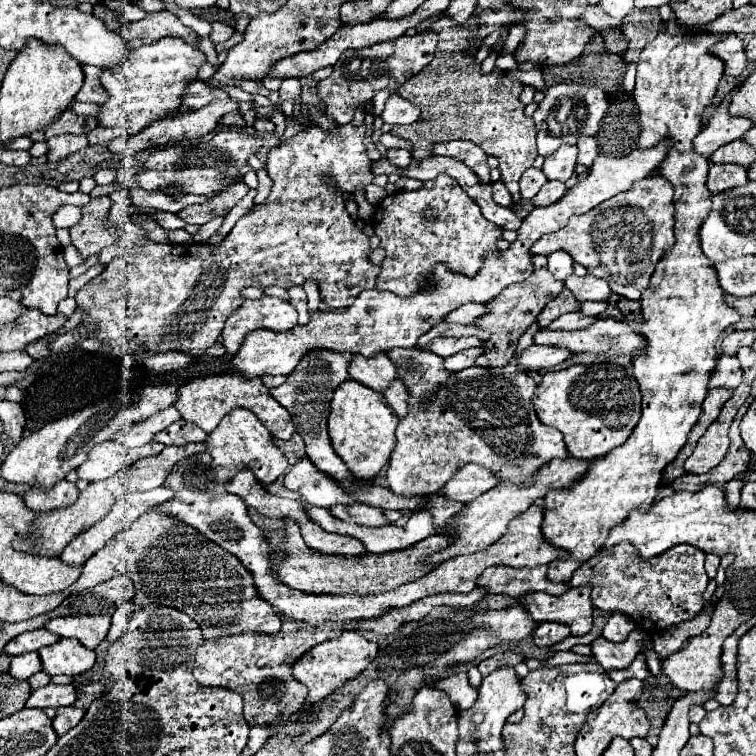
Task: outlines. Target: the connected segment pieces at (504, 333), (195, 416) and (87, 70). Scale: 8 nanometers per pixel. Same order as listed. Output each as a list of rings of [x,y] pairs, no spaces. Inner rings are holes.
[[[533,256],[533,264],[535,264],[533,274],[525,282],[505,288],[499,294],[499,298],[495,298],[493,302],[487,304],[487,308],[491,312],[485,314],[483,318],[479,318],[479,322],[475,322],[475,326],[483,328],[483,330],[489,330],[493,334],[491,340],[487,340],[483,344],[483,346],[487,346],[487,352],[477,358],[477,366],[505,366],[511,360],[511,356],[515,354],[519,338],[537,320],[537,314],[547,306],[549,300],[559,296],[559,292],[565,288],[565,282],[557,282],[549,274],[547,258],[545,256]]]
[[[235,372],[193,378],[187,384],[183,384],[181,390],[177,390],[177,402],[175,402],[175,408],[179,410],[181,418],[197,424],[207,434],[215,430],[215,426],[219,424],[219,420],[225,414],[229,414],[233,408],[239,408],[239,406],[251,410],[259,418],[259,422],[271,432],[271,436],[275,436],[279,440],[289,440],[291,434],[295,432],[289,412],[269,394],[269,388],[263,386],[263,382],[259,378],[243,380],[243,376],[235,374]]]
[[[83,64],[81,68],[83,68],[83,74],[85,74],[85,82],[83,82],[83,88],[79,90],[79,94],[75,96],[75,100],[103,104],[105,98],[107,98],[107,92],[99,82],[101,68],[99,66],[89,66],[89,64]]]

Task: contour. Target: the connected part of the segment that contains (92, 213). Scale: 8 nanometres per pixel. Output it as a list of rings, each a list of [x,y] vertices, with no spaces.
[[[93,198],[83,208],[83,218],[79,224],[75,224],[71,232],[71,242],[77,248],[77,252],[83,258],[89,258],[91,254],[99,254],[103,248],[115,246],[117,232],[111,232],[109,226],[109,212],[111,212],[111,198]]]

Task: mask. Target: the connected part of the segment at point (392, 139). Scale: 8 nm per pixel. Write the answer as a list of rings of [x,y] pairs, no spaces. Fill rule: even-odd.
[[[381,134],[381,144],[383,144],[383,146],[389,146],[389,148],[395,148],[395,146],[407,146],[409,150],[413,150],[413,146],[411,146],[409,140],[403,140],[403,138],[395,136],[395,134]]]

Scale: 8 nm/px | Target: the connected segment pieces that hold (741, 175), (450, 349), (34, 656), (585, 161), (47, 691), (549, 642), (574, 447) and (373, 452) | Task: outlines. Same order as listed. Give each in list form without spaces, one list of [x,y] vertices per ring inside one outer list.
[[[711,164],[707,176],[707,188],[711,194],[731,190],[731,186],[743,186],[747,182],[747,170],[737,164]]]
[[[467,336],[461,338],[435,338],[433,344],[427,344],[427,346],[417,346],[417,348],[423,348],[423,350],[429,350],[429,352],[435,352],[443,358],[455,354],[455,352],[461,352],[471,346],[481,346],[483,342],[477,338],[477,336]]]
[[[27,652],[27,654],[15,656],[11,660],[9,674],[13,678],[17,678],[17,680],[27,680],[27,678],[31,678],[37,672],[41,672],[41,658],[39,658],[37,652]]]
[[[585,136],[585,138],[579,138],[577,140],[577,148],[579,148],[579,164],[583,164],[585,168],[591,168],[593,160],[599,156],[599,148],[597,148],[597,142],[595,138],[591,136]]]
[[[47,684],[35,692],[31,692],[27,706],[29,708],[61,708],[61,706],[71,706],[77,698],[75,686],[59,686],[59,684]]]
[[[541,622],[533,632],[533,642],[539,648],[549,648],[569,636],[569,626],[557,622]]]
[[[611,362],[589,364],[589,366],[575,364],[565,370],[547,372],[543,376],[541,384],[537,386],[533,394],[533,408],[541,424],[553,426],[563,434],[569,456],[579,458],[579,460],[593,460],[593,458],[601,458],[609,454],[613,448],[621,446],[631,436],[633,428],[637,426],[641,418],[641,394],[639,394],[637,380],[623,366],[617,366]]]
[[[355,380],[341,382],[341,386],[333,394],[329,414],[329,436],[335,452],[359,480],[373,480],[387,464],[389,454],[395,446],[397,422],[399,418],[385,402],[385,396],[367,386],[361,386]]]

